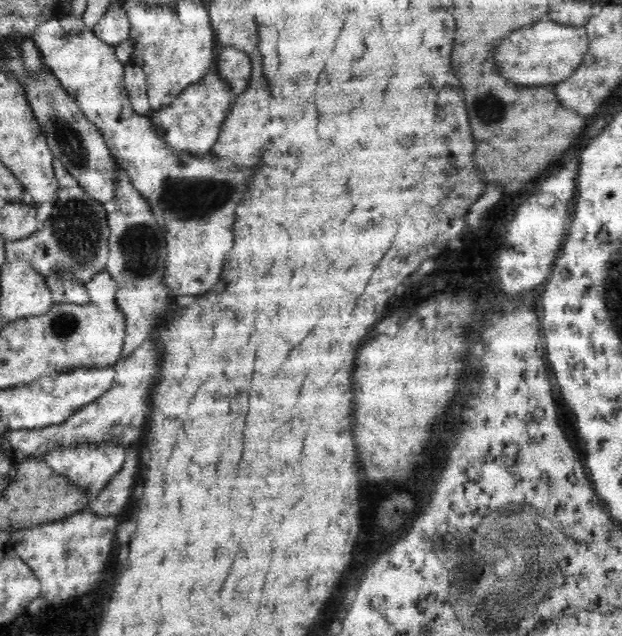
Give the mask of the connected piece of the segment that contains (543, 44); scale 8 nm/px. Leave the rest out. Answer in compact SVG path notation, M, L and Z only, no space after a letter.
M548 18L518 29L502 39L496 49L496 63L500 67L498 72L512 84L556 85L570 77L582 63L582 57L588 53L590 39L586 37L586 33L585 26L562 25Z

